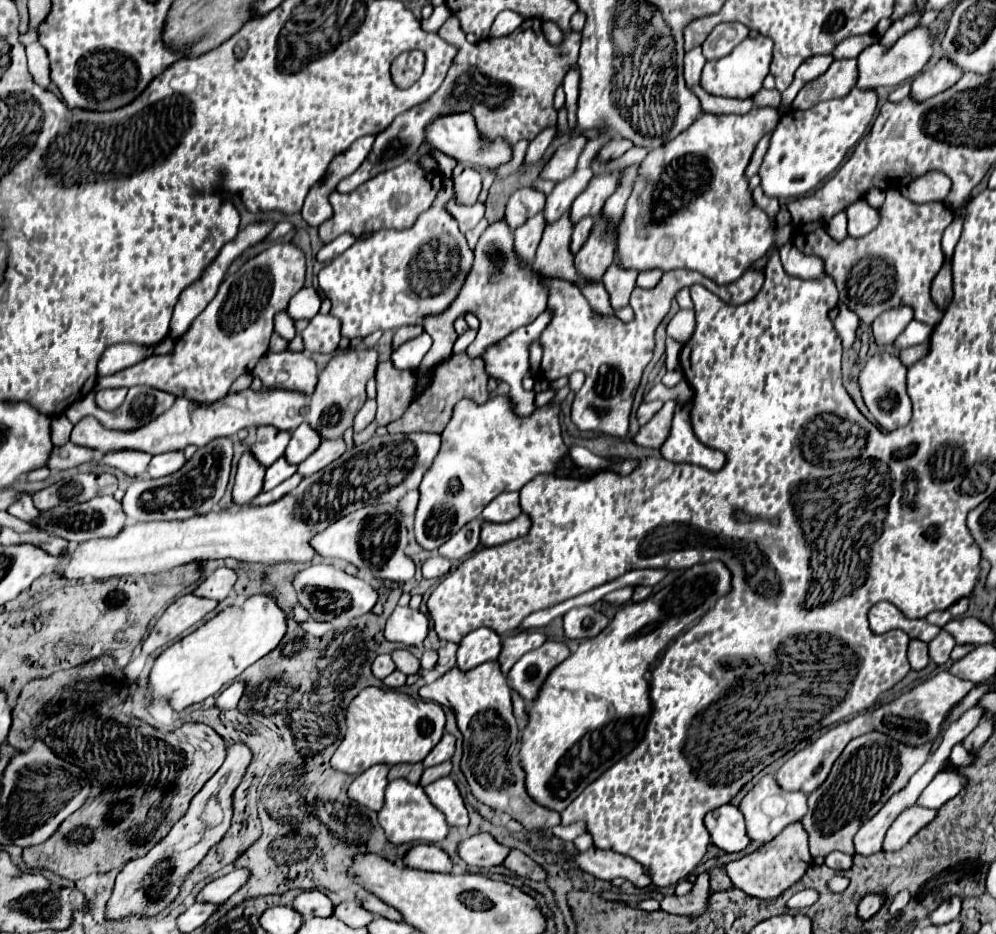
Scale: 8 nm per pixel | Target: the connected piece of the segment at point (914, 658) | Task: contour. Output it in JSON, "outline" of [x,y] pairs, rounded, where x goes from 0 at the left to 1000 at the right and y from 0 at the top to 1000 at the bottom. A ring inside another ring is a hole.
{"outline":[[[915,684],[913,688],[913,710],[915,716],[927,716],[933,710],[933,693],[925,684]]]}

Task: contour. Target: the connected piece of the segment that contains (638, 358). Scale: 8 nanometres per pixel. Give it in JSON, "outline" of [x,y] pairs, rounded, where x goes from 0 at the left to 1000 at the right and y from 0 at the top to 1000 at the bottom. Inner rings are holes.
{"outline":[[[676,288],[674,292],[666,292],[664,301],[656,309],[638,307],[634,314],[634,324],[638,333],[638,342],[632,346],[615,342],[599,339],[589,320],[585,320],[583,309],[565,299],[543,299],[545,307],[551,309],[549,329],[553,331],[553,348],[543,357],[541,367],[545,369],[545,387],[543,387],[543,401],[551,408],[571,401],[575,397],[587,399],[587,410],[583,419],[577,423],[573,436],[573,449],[583,461],[601,461],[615,468],[630,466],[632,457],[632,442],[636,434],[638,419],[642,414],[646,395],[656,382],[658,374],[658,352],[664,342],[670,337],[674,329],[674,320],[678,318],[680,309],[688,305],[704,303],[714,314],[718,314],[728,324],[750,324],[752,320],[762,314],[766,307],[766,288],[754,288],[746,292],[744,301],[736,301],[734,305],[718,305],[718,301],[706,297],[704,292],[694,292],[692,288]]]}

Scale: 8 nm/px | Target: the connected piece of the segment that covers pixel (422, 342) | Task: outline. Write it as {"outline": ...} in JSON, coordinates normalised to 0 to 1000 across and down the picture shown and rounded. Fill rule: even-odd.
{"outline":[[[423,357],[421,361],[405,367],[399,376],[395,376],[393,387],[401,395],[420,395],[423,382],[427,382],[433,369],[433,359],[431,357]]]}

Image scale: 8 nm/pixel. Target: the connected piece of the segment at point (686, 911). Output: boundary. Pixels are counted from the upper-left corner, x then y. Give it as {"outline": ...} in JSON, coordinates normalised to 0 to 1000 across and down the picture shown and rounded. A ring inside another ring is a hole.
{"outline":[[[704,935],[696,948],[696,954],[688,960],[668,958],[664,965],[664,973],[678,980],[692,980],[700,982],[710,973],[710,958],[712,958],[712,935]]]}

